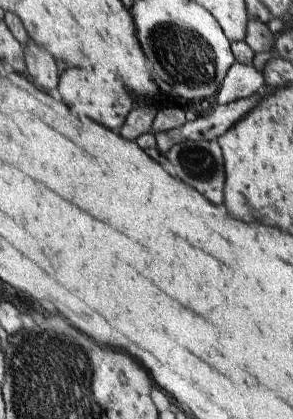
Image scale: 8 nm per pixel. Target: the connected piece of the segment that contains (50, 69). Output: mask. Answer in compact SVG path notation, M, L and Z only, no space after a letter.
M26 43L25 62L28 65L28 75L38 83L38 87L46 87L46 91L52 91L58 87L58 71L56 71L56 61L52 55L42 51L36 43Z

